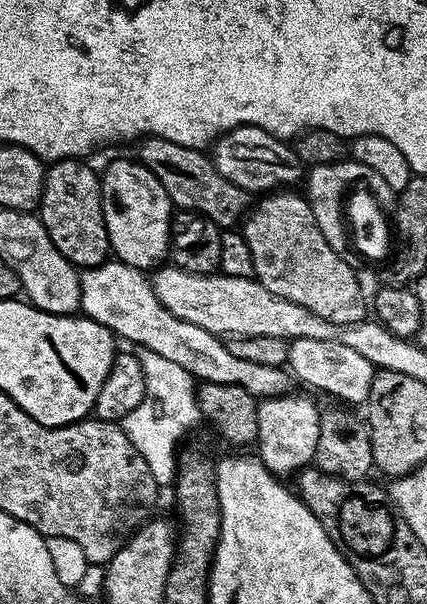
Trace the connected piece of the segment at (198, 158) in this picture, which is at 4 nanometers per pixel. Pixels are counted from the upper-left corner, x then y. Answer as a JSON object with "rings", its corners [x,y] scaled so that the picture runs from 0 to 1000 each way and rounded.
{"rings":[[[365,225],[328,230],[321,243],[326,270],[337,272],[363,290],[377,308],[386,308],[412,346],[431,344],[438,354],[478,358],[515,381],[548,379],[581,356],[593,338],[590,320],[536,301],[536,295],[527,295],[527,288],[508,281],[501,263],[482,250],[443,242],[415,242],[415,235],[396,235]]]}

